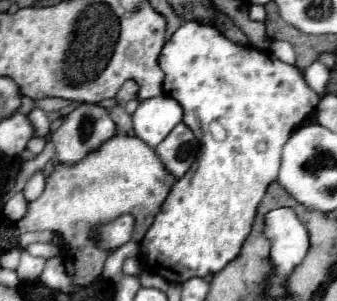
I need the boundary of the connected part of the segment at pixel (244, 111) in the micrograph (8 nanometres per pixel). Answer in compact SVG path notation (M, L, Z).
M182 24L170 40L166 40L160 56L158 56L158 64L164 72L164 92L168 96L174 96L182 108L184 108L184 124L188 124L192 128L192 132L198 136L200 140L200 152L196 156L196 162L192 164L190 172L186 172L180 180L176 180L176 184L172 186L168 198L162 204L162 210L158 212L154 224L150 226L150 230L146 232L140 252L142 258L146 260L146 266L152 274L158 274L162 278L166 278L170 284L182 284L194 276L204 278L210 274L220 272L230 260L234 260L244 244L244 240L248 238L252 224L254 224L254 216L256 216L256 208L260 204L260 200L264 198L266 188L270 186L270 182L274 182L278 178L278 168L280 168L280 154L284 144L288 142L290 134L302 124L302 120L318 106L320 96L306 84L304 74L300 68L296 68L294 64L286 64L282 60L278 60L272 52L262 52L262 50L254 50L254 48L238 48L238 44L234 44L232 40L226 40L226 36L222 36L216 28L206 28L206 24Z

